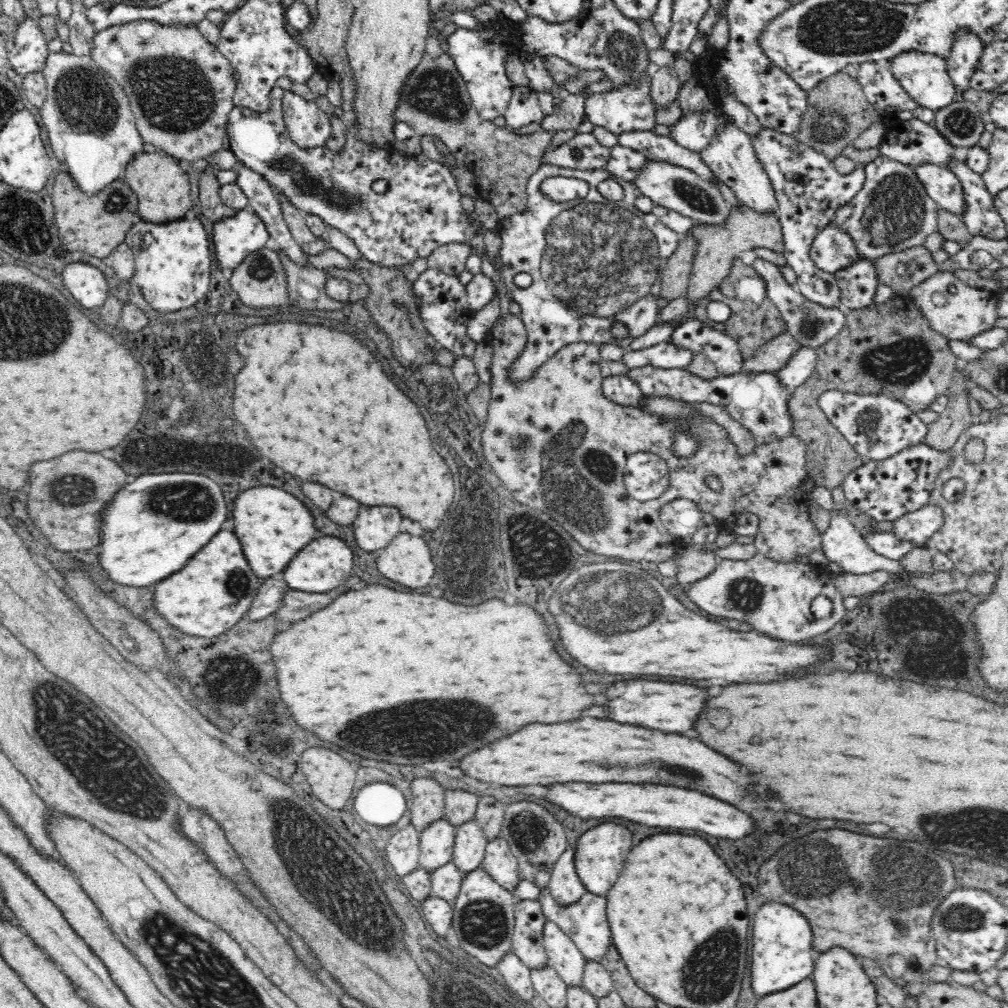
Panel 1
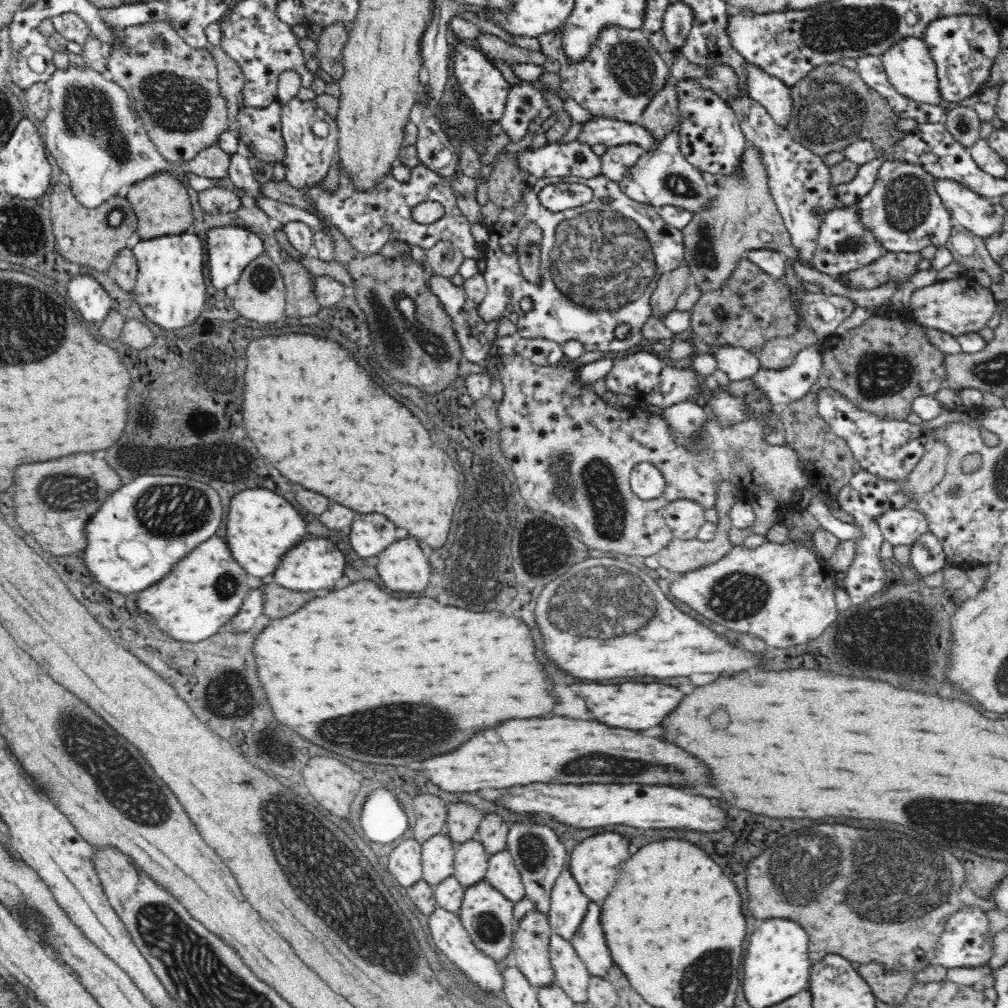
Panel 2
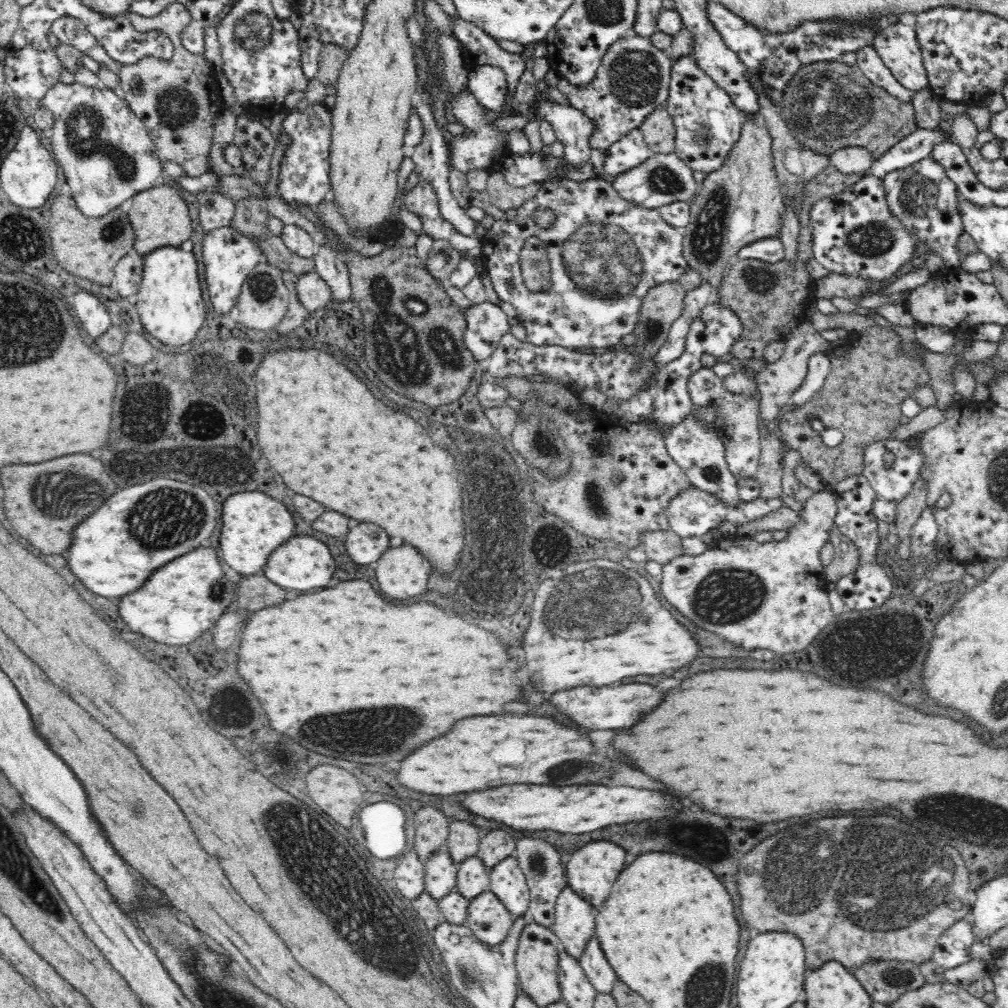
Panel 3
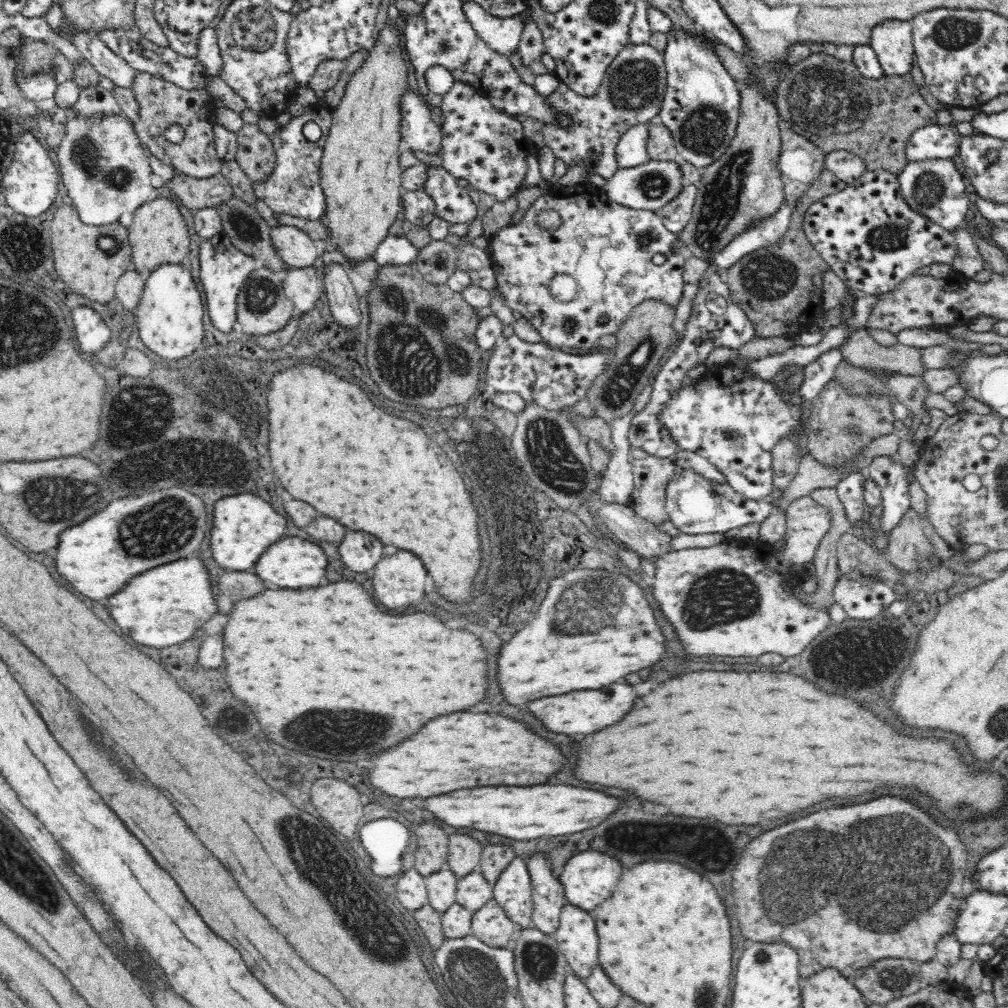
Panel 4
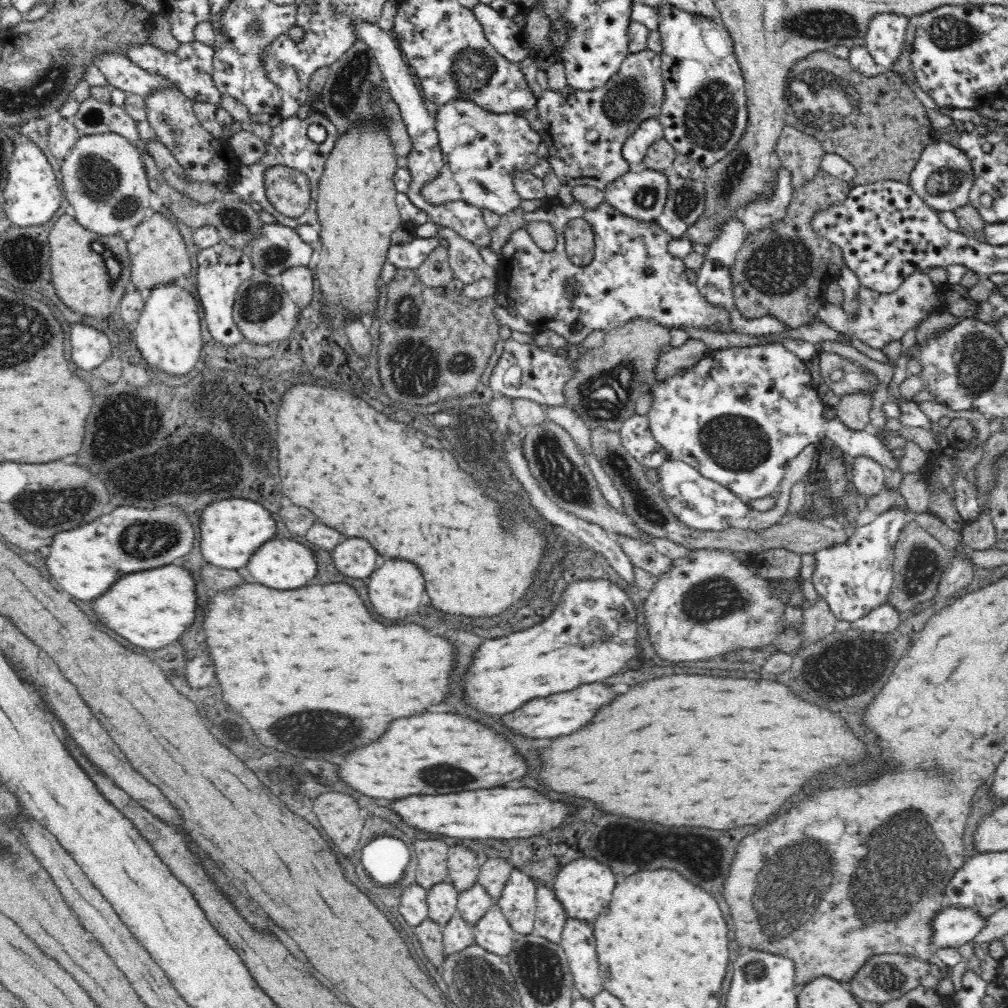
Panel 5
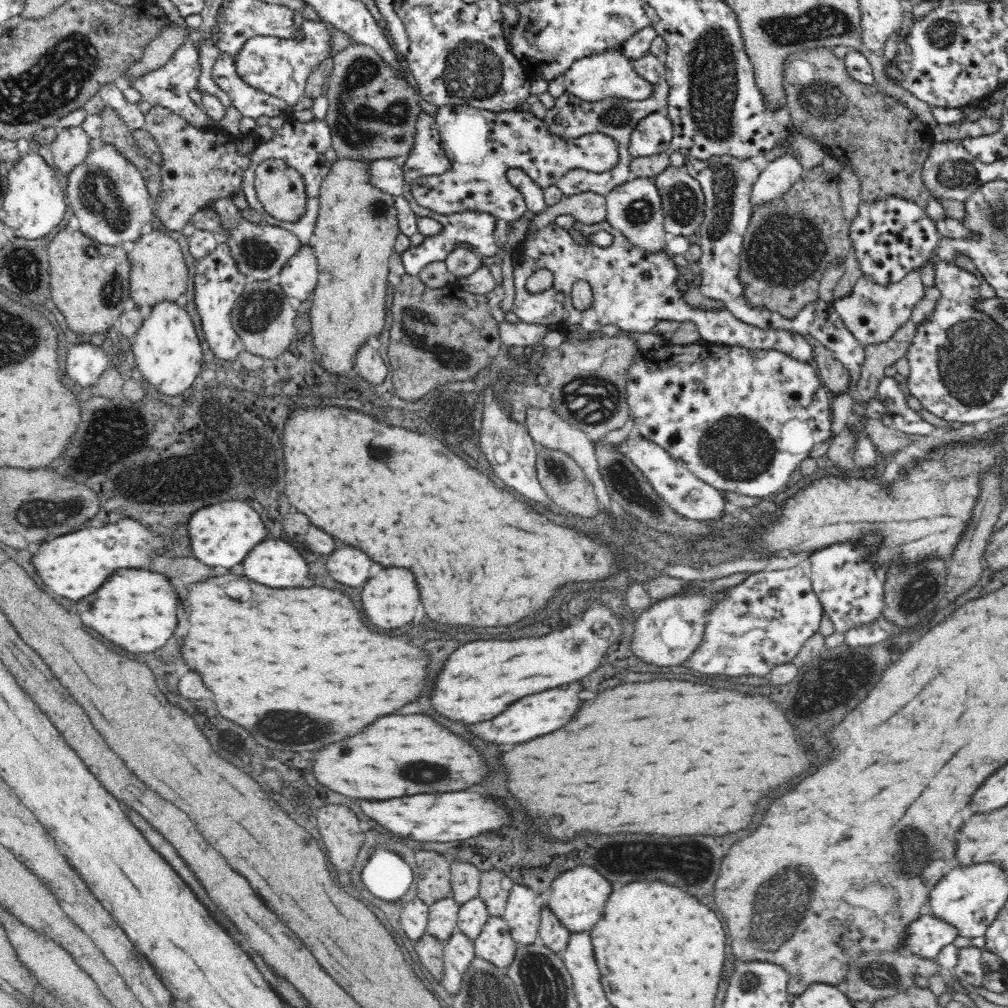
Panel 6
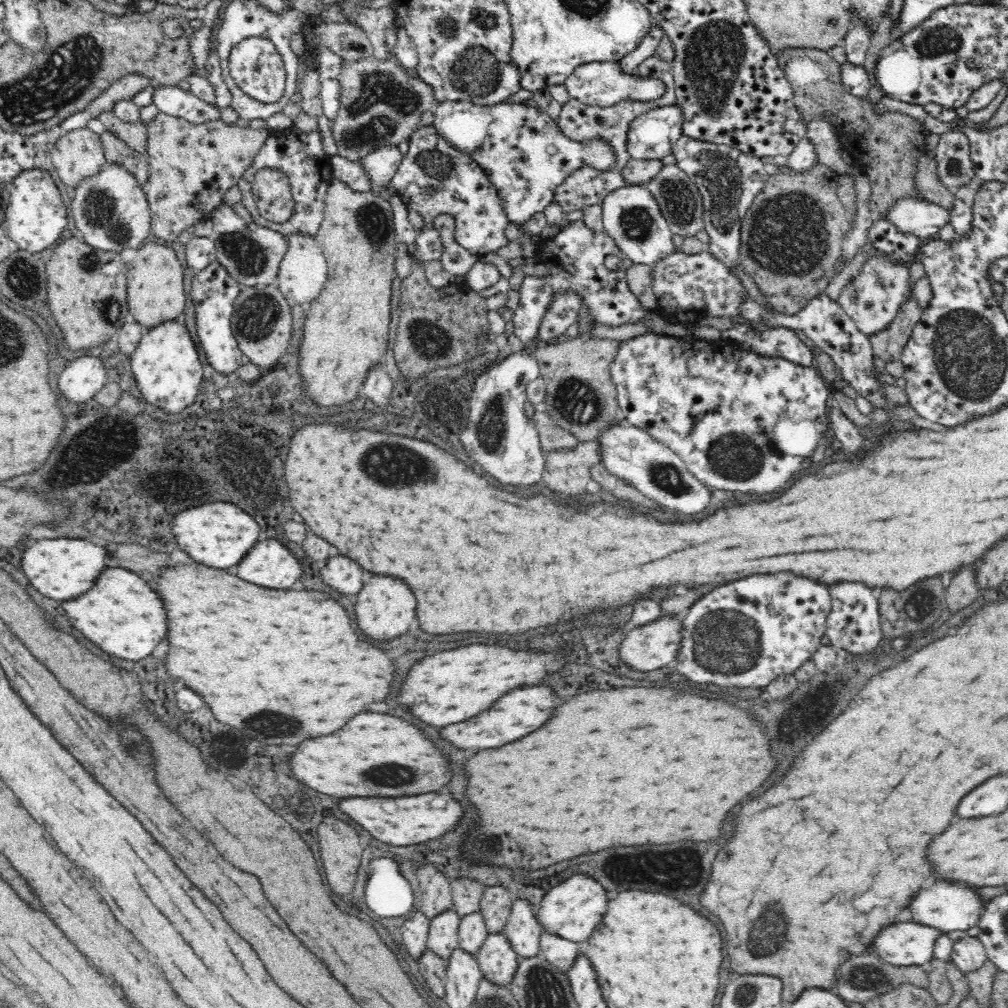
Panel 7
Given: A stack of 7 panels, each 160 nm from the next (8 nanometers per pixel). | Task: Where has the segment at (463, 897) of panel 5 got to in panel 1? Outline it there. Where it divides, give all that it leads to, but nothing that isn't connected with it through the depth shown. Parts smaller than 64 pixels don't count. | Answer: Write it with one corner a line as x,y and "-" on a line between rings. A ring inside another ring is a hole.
475,820
457,828
453,844
453,863
464,876
481,866
488,837

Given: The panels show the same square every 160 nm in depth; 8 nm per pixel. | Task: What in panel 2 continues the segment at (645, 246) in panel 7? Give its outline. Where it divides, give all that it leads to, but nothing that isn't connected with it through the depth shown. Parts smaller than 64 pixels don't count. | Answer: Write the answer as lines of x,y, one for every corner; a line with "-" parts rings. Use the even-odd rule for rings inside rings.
676,126
656,148
648,150
640,157
622,180
617,182
624,195
637,203
653,207
680,206
693,213
707,206
710,202
707,183
700,175
701,170
684,158
678,138
678,126

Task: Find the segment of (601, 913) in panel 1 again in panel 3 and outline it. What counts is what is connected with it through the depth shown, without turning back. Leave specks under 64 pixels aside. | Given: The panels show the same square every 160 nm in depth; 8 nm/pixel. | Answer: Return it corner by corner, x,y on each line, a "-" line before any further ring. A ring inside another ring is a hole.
596,936
588,941
587,949
584,954
581,954
579,963
588,982
596,989
597,993
612,995
612,989
618,978
606,960

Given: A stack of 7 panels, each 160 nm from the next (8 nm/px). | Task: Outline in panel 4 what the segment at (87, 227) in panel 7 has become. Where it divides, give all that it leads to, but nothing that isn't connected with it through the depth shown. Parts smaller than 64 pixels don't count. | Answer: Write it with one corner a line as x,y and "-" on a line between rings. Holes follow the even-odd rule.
68,108
67,111
67,129
66,136
61,140
58,147
58,162
60,165
60,174
62,174
62,182
78,210
80,220
86,225
92,226
102,226
111,225
112,223
118,223
120,217
124,213
134,214
136,209
139,209
144,203
152,200
155,197
155,192
152,187
152,180
150,177
153,175
153,170
150,168
150,163
148,162
148,153
142,149
141,140
137,127
135,127
123,114
120,115
98,115
97,117
92,117
89,119
80,119
80,117
74,117
74,109

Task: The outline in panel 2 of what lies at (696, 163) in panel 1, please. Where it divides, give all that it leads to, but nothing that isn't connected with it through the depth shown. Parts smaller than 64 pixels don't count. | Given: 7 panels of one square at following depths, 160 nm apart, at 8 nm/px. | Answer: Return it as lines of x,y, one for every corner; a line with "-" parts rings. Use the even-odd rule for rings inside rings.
594,117
579,125
576,141
591,147
596,144
604,144
606,147
639,144
647,152
658,145
639,122
627,123
608,117

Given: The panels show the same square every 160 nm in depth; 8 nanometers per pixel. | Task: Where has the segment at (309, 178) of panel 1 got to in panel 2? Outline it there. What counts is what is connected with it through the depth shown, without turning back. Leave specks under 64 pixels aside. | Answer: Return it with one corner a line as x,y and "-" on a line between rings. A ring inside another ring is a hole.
277,100
263,109
241,107
237,114
239,136
264,162
281,162
284,139
281,133
282,104
-
420,164
412,169
407,182
399,182
390,174
371,193
360,193
352,181
347,186
341,186
330,194
322,189
322,185
305,190
317,209
332,223
360,253
379,253
387,240
402,240
402,242
416,244
422,249
432,248
440,240
448,240
460,249
465,258
479,260
483,256
480,243
470,232
468,220
458,209
456,197
452,193
452,179
444,179
436,175
428,167
-
421,202
438,202
444,207
444,216
432,224
418,224
410,217
410,210

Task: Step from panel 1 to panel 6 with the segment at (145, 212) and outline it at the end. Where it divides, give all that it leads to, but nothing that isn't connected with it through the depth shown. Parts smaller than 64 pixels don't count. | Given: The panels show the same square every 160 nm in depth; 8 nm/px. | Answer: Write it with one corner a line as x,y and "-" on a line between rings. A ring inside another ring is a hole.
152,229
148,235
142,235
127,255
130,263
129,295
130,305
148,311
160,302
176,303
185,294
188,284
188,266
182,257
180,244
169,235

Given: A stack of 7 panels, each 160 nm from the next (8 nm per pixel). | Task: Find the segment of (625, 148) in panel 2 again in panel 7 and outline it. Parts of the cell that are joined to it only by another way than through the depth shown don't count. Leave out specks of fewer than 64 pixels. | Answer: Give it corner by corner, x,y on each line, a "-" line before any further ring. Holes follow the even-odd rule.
674,102
670,106
653,108
632,120
626,134
626,151
632,160
656,160
671,154
672,145
683,134
683,110

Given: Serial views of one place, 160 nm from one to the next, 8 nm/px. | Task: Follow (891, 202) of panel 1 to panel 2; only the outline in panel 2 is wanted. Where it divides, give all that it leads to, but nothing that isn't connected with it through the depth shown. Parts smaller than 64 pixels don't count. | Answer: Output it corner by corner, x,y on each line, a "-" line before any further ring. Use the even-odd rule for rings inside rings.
904,160
884,162
872,190
859,200
863,225
893,253
920,253
926,246
944,248
954,225
935,182
935,175
919,164

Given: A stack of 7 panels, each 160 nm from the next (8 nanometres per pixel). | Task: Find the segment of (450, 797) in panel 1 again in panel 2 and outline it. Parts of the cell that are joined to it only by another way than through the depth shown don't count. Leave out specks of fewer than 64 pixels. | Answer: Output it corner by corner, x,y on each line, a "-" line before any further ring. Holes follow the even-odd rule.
448,804
445,832
454,844
464,844
475,838
483,814
468,804

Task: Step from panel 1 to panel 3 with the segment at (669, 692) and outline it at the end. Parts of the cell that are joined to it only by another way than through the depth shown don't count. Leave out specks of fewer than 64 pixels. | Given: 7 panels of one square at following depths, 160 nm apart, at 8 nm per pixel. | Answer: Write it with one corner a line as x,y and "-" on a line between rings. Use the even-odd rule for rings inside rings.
620,684
620,686
578,686
574,690
562,690
552,694
550,704
562,712
570,722
584,726
588,730
616,730
616,728
630,728
634,726
642,714
652,710
660,704
662,694
652,688
650,684

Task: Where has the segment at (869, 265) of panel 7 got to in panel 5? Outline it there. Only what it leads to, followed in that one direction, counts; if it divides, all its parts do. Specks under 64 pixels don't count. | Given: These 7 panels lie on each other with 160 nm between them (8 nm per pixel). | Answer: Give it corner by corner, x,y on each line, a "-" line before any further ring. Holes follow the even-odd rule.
922,273
909,275
902,285
890,294
881,294
862,287
857,294
857,310
844,311
842,305
825,302
817,312
817,319
837,330
839,333
859,339
873,349
882,350
900,341
906,330
918,327
930,314
943,311
946,306
945,286
934,286
932,280

